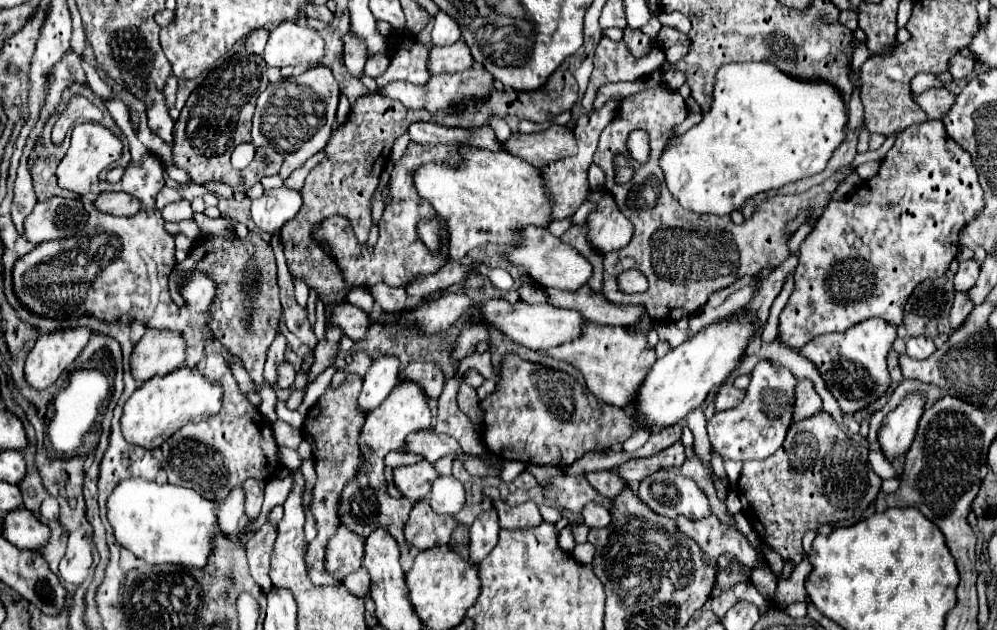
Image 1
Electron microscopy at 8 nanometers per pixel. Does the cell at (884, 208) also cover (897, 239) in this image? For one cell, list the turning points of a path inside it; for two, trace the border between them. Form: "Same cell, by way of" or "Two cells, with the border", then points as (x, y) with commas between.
Same cell, by way of (895, 233)

